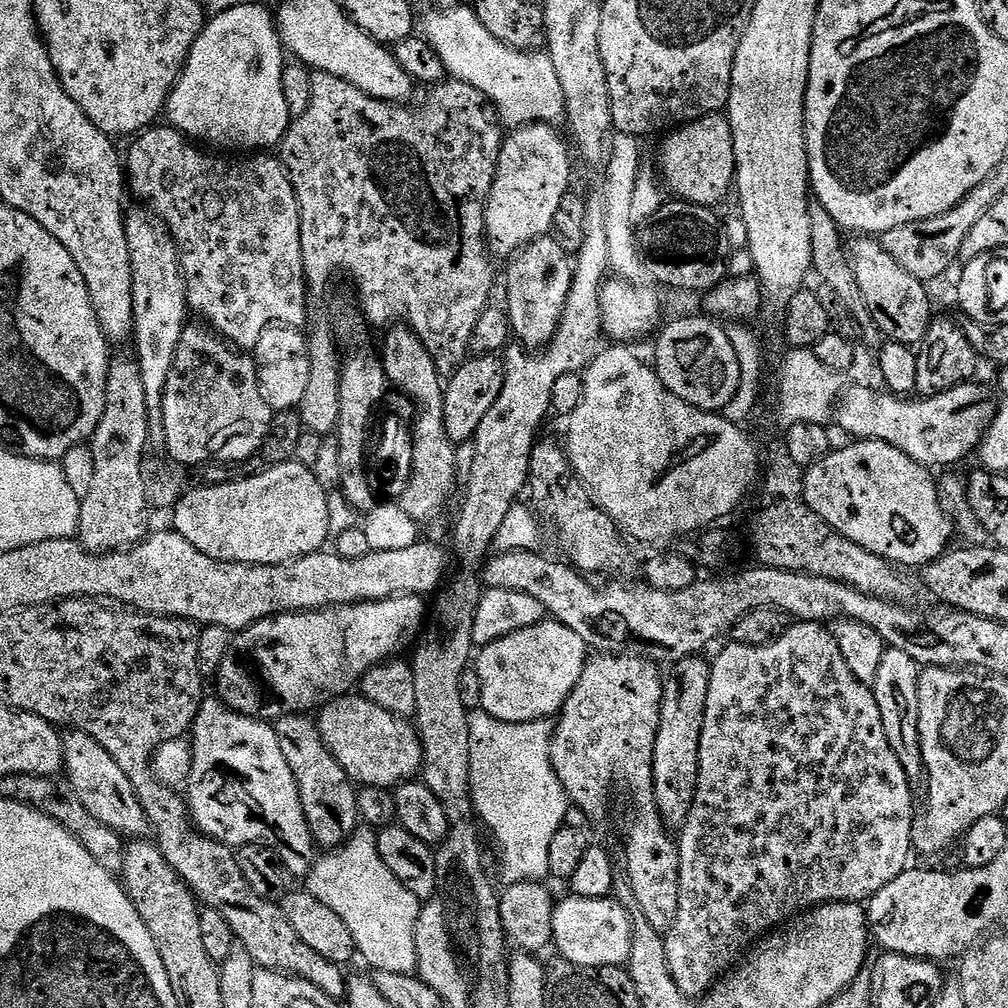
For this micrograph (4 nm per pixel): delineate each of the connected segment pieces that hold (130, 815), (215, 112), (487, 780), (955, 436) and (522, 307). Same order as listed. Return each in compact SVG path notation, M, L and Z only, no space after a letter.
M68 730L62 736L64 742L64 767L66 779L82 798L82 806L98 818L98 822L110 826L121 838L144 838L149 835L150 825L146 818L146 810L142 810L142 802L138 802L138 794L134 794L134 786L130 786L130 778L118 770L118 762L110 758L102 750L94 738L85 732Z
M249 2L246 6L234 6L225 12L215 13L204 25L200 37L194 42L189 50L189 56L185 62L184 70L180 75L176 85L173 86L169 94L168 105L166 107L167 123L171 127L183 132L185 136L193 141L201 142L205 140L208 144L217 144L217 149L228 150L224 148L254 148L250 150L272 150L272 147L279 145L288 134L288 125L292 123L294 117L288 108L286 94L283 92L283 74L286 67L286 49L284 41L280 39L280 29L276 22L276 17L270 11L267 12L262 5L256 2Z
M483 710L469 715L470 726L470 786L472 787L472 806L476 810L479 823L492 831L496 848L500 851L500 872L504 875L505 885L534 880L544 882L549 879L550 842L554 834L565 827L570 809L568 795L552 765L552 733L554 724L551 719L535 720L511 724L502 722Z
M976 383L959 384L937 396L923 398L901 398L872 388L852 388L849 392L847 389L836 401L834 424L848 438L886 442L923 468L948 470L963 456L972 456L977 451L995 420L998 400L986 385Z
M551 235L540 237L532 244L520 249L518 255L511 261L512 269L508 272L508 304L506 311L508 321L512 323L512 330L517 340L529 350L543 350L556 338L556 331L566 306L566 298L570 294L572 285L573 257Z

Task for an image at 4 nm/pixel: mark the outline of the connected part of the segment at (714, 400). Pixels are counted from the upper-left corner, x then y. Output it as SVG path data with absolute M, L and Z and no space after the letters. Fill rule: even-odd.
M699 315L676 320L659 333L661 336L656 344L654 367L660 381L678 398L704 412L719 413L732 401L738 390L738 354L734 354L727 331L723 327L720 329L721 325L715 319Z

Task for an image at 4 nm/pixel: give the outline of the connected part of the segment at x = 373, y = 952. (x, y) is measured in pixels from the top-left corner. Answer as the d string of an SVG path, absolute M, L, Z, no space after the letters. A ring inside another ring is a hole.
M357 830L339 848L325 851L307 869L307 880L306 891L314 894L318 902L330 906L330 910L334 910L334 914L346 922L350 934L354 934L359 959L364 959L369 969L390 974L416 972L418 904L406 898L406 886L402 886L402 882L390 874L390 866L382 862L375 831Z

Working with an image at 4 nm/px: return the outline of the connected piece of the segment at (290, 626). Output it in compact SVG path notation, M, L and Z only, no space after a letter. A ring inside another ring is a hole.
M395 596L385 600L375 600L374 602L362 602L361 604L340 604L337 608L321 608L314 612L286 612L282 616L272 616L269 620L259 620L257 624L251 624L249 628L235 633L230 650L222 662L222 666L217 670L214 683L220 693L218 699L223 707L231 708L233 712L241 712L244 716L252 716L256 720L265 722L275 722L282 716L293 714L311 713L317 706L323 706L345 694L351 693L363 678L377 664L385 663L393 658L399 657L404 647L415 645L418 637L426 627L426 604L418 596Z

